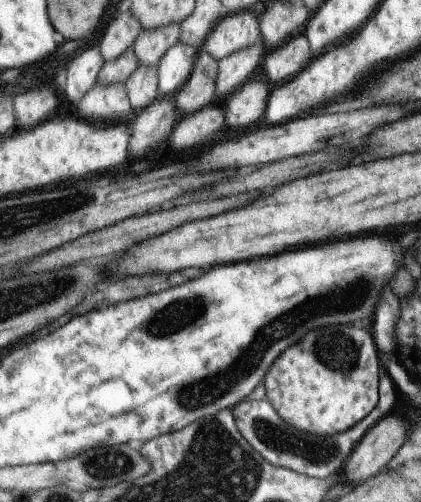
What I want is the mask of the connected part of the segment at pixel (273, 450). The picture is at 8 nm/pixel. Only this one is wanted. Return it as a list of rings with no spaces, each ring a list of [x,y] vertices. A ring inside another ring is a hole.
[[[381,370],[379,381],[379,400],[376,407],[372,409],[372,413],[368,413],[368,417],[364,417],[358,425],[352,426],[345,432],[335,433],[333,436],[321,436],[320,434],[304,433],[292,425],[288,425],[280,415],[278,410],[272,405],[272,400],[266,397],[258,401],[243,401],[234,407],[235,416],[242,430],[244,437],[248,437],[248,441],[260,451],[264,453],[264,457],[268,461],[272,461],[272,465],[285,467],[295,472],[307,475],[308,477],[324,479],[332,476],[345,466],[347,459],[358,445],[360,439],[364,437],[364,433],[378,421],[381,417],[390,413],[390,409],[396,403],[398,389],[391,377]]]

